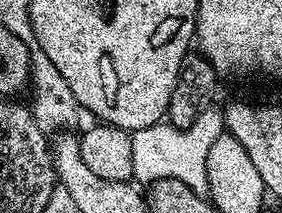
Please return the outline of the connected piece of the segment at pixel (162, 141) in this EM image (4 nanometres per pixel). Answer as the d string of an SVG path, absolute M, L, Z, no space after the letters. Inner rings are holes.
M211 105L207 106L202 116L198 116L196 122L189 126L181 128L167 120L161 120L152 126L135 131L132 134L132 178L140 184L151 183L157 178L177 178L194 191L207 191L207 157L210 146L220 134L225 133L225 130L223 109Z

